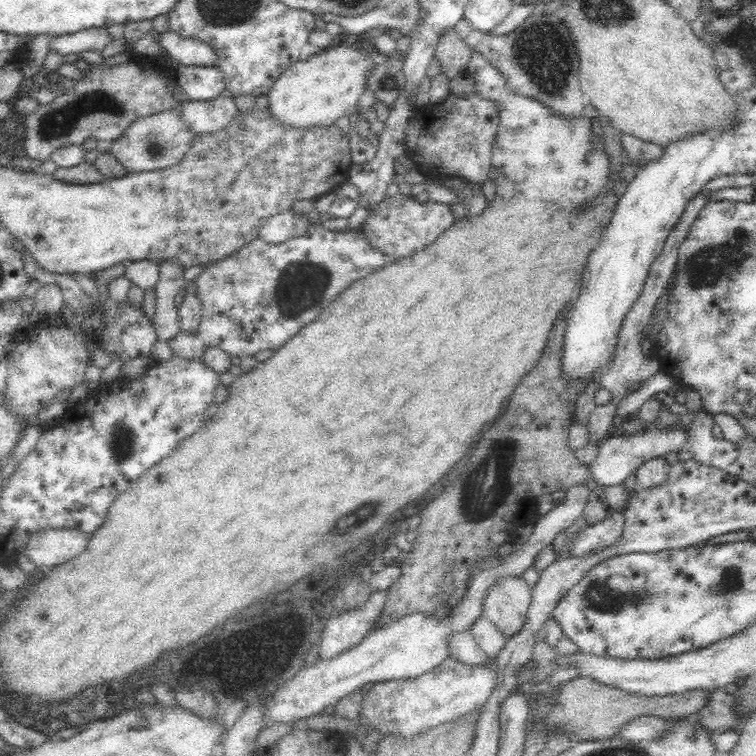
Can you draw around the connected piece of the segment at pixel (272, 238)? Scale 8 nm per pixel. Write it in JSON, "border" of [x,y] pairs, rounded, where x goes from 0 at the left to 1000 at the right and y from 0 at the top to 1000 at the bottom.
{"border":[[[386,278],[364,283],[352,290],[341,307],[341,315],[354,323],[370,323],[377,317],[402,310],[409,295],[405,284],[396,284]]]}

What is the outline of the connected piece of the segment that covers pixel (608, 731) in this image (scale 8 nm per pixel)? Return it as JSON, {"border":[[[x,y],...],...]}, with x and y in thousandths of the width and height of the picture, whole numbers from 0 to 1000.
{"border":[[[770,894],[747,902],[737,930],[729,939],[726,960],[730,955],[742,958],[746,966],[753,966],[761,979],[791,978],[812,975],[815,960],[831,955],[833,950],[857,946],[880,952],[918,947],[931,937],[944,915],[942,910],[915,910],[892,918],[852,918],[851,915],[833,915],[820,910],[811,902],[791,899],[784,894]]]}

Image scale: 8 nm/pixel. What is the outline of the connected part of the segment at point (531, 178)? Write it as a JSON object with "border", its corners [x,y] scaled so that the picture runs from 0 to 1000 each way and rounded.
{"border":[[[626,71],[618,87],[628,106],[628,118],[663,135],[664,164],[655,185],[649,216],[668,230],[698,262],[765,270],[786,259],[806,241],[807,209],[799,197],[798,177],[786,173],[786,156],[751,155],[709,130],[683,126],[668,115],[663,93],[648,86],[635,71]]]}

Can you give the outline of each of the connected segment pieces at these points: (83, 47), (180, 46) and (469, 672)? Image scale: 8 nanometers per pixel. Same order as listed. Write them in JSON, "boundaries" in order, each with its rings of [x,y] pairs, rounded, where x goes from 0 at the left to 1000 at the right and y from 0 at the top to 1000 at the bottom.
{"boundaries":[[[[116,37],[94,45],[73,46],[63,53],[63,66],[70,71],[86,75],[110,67],[130,67],[142,61],[144,48],[140,38]]],[[[224,41],[217,44],[213,54],[217,57],[216,74],[226,78],[228,82],[234,78],[239,86],[284,86],[286,74],[280,63],[267,53],[242,50],[233,42]]],[[[595,869],[571,889],[549,898],[505,901],[491,905],[479,918],[475,952],[491,958],[508,971],[525,966],[534,974],[548,974],[558,963],[601,952],[627,937],[638,937],[640,923],[653,910],[655,889],[643,882],[622,882]]]]}

